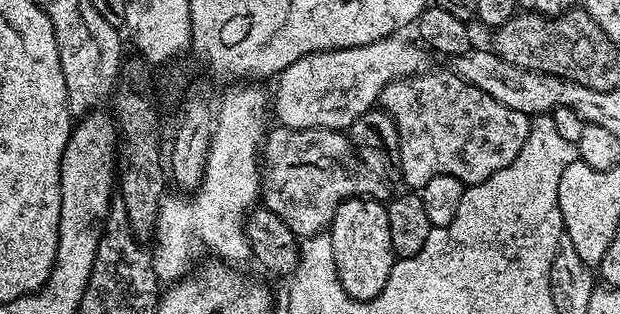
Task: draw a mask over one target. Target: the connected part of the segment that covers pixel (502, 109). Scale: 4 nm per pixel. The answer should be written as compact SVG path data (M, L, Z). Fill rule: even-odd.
M424 70L413 76L404 76L401 80L390 80L379 96L378 107L389 113L397 126L402 183L408 184L406 187L411 190L423 188L429 178L437 178L441 174L457 178L464 186L485 182L493 174L497 174L497 170L505 170L505 166L509 166L509 162L513 162L513 158L521 154L521 146L525 146L525 138L530 134L532 125L532 121L523 112L497 102L497 98L465 82L451 70Z

